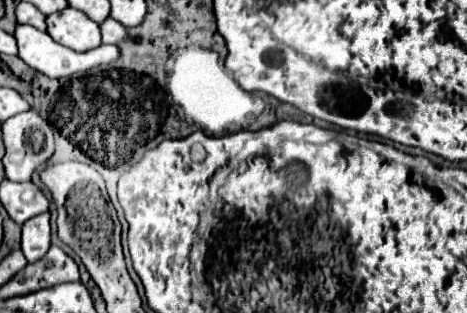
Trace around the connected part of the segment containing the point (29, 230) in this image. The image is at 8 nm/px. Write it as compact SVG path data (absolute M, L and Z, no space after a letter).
M48 213L36 215L22 225L20 245L28 263L34 263L42 259L42 255L46 255L50 247L50 215Z

